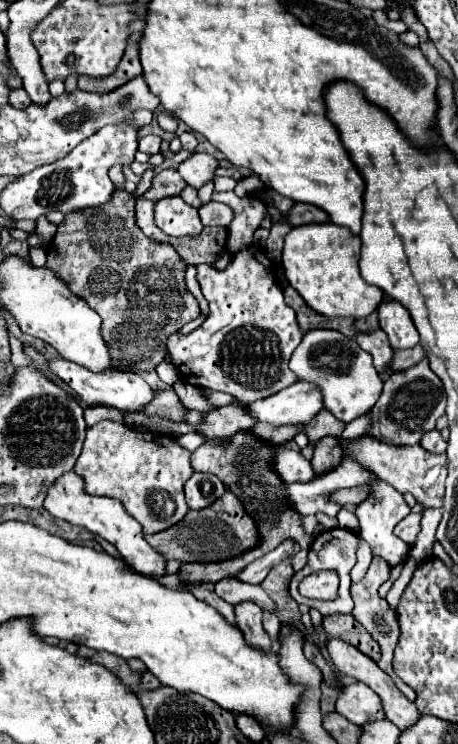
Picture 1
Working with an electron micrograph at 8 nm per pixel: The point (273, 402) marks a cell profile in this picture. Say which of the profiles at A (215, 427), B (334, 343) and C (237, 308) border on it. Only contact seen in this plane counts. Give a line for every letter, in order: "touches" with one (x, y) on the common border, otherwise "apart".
A: touches (251, 413)
B: touches (317, 387)
C: touches (273, 394)

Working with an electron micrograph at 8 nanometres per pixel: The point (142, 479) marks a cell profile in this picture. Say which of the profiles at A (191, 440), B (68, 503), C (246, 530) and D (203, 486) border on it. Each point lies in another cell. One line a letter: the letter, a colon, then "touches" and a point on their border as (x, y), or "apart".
A: touches (181, 446)
B: touches (110, 498)
C: touches (169, 527)
D: touches (184, 493)

